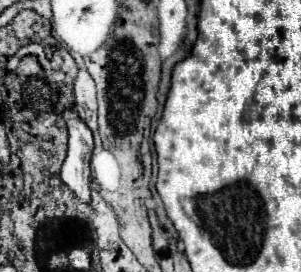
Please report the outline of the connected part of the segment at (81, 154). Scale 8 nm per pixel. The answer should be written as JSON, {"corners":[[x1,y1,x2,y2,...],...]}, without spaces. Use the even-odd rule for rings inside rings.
{"corners":[[64,110,68,124,68,154,60,170,62,182,76,194,80,202,90,204,90,156,92,156,92,132,74,116,72,110]]}

